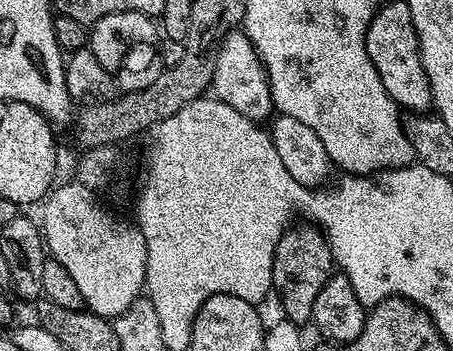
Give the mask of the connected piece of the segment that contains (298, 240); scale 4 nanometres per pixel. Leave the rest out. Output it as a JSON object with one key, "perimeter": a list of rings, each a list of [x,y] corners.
{"perimeter":[[[309,223],[294,224],[281,234],[277,249],[273,252],[272,292],[281,300],[281,309],[286,318],[299,327],[304,326],[313,316],[315,299],[323,291],[323,283],[335,272],[335,262],[325,235],[320,229]]]}

